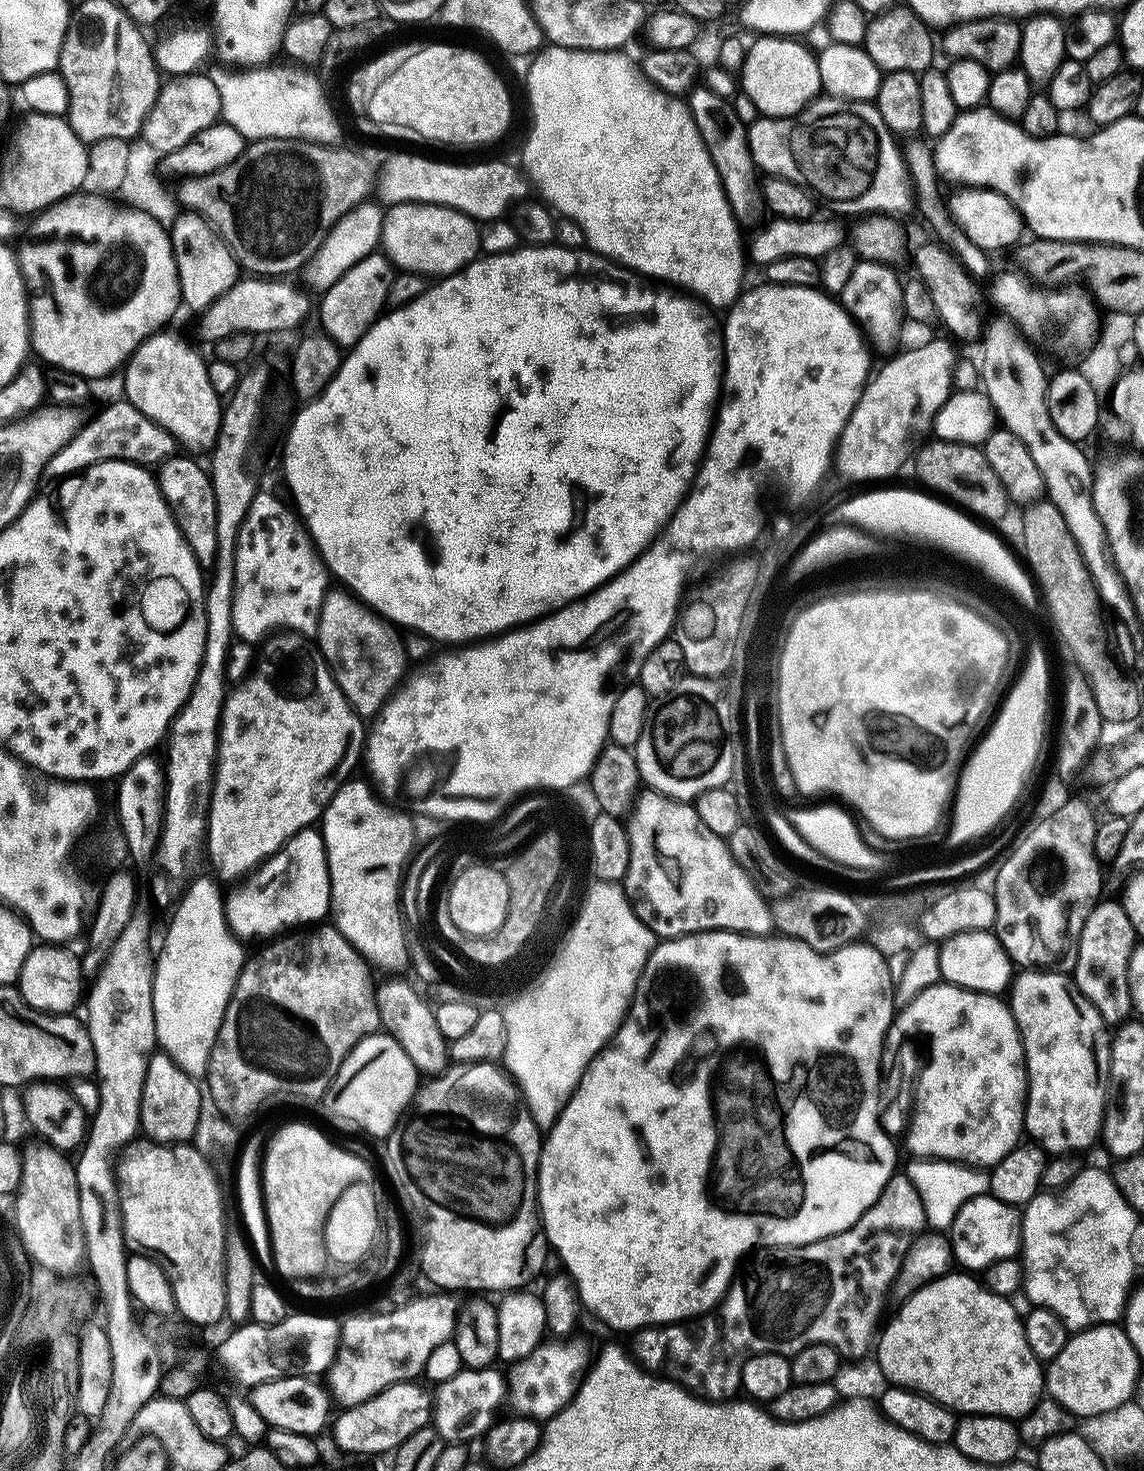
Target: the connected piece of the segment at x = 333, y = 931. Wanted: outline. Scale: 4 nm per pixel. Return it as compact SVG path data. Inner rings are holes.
M316 926L311 930L300 930L295 934L284 934L279 938L273 939L271 942L265 943L263 945L264 948L261 950L257 956L249 955L244 962L244 968L241 970L240 977L237 980L237 984L233 988L233 994L229 999L229 1004L226 1006L225 1016L222 1018L221 1028L218 1030L217 1040L214 1042L212 1053L209 1056L209 1064L208 1071L206 1075L206 1083L208 1082L208 1088L206 1084L206 1092L210 1095L211 1103L214 1103L218 1106L218 1110L222 1113L223 1116L227 1116L229 1120L233 1122L241 1122L240 1120L244 1120L247 1118L251 1112L256 1112L260 1107L263 1106L267 1100L272 1100L275 1096L293 1096L296 1100L316 1100L319 1101L321 1097L323 1097L324 1093L327 1092L328 1087L332 1085L332 1079L336 1077L338 1074L338 1070L342 1066L342 1062L346 1057L350 1054L350 1050L354 1050L354 1046L357 1044L359 1040L362 1038L366 1038L367 1036L373 1035L380 1028L380 1015L378 1014L378 1002L376 1001L376 989L377 985L375 983L372 984L372 972L373 969L370 967L367 960L364 959L363 956L357 952L356 947L350 943L347 938L343 936L343 934L338 931L335 926L328 926L328 928L320 928L324 926Z

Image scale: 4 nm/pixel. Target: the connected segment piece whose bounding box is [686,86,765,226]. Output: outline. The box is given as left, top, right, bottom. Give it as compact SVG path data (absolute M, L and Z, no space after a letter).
M696 86L691 89L686 100L688 109L691 110L694 122L702 134L702 142L706 142L706 150L710 150L710 158L716 164L733 214L741 225L747 226L759 218L760 212L765 211L762 188L758 180L756 184L758 169L750 154L748 129L735 113L731 99L723 100L723 95L719 91L713 91L711 87L700 87Z

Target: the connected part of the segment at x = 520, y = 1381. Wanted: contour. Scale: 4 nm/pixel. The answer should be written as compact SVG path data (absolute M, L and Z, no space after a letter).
M552 1338L541 1342L529 1356L515 1361L506 1372L506 1400L517 1417L547 1422L576 1397L594 1360L594 1352L584 1340Z

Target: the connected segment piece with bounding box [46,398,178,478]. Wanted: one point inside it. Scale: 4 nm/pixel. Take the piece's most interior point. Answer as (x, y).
(120, 431)

